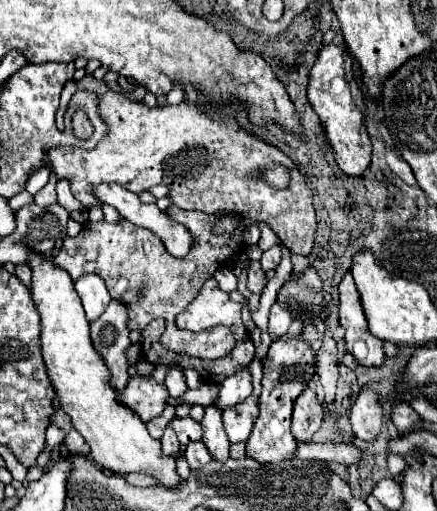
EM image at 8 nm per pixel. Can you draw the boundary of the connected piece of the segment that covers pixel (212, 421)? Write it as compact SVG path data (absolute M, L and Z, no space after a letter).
M215 405L205 407L205 415L203 415L203 421L201 421L201 425L203 425L203 443L211 451L213 459L227 461L231 443L227 439L221 415L223 415L223 409L219 409Z

